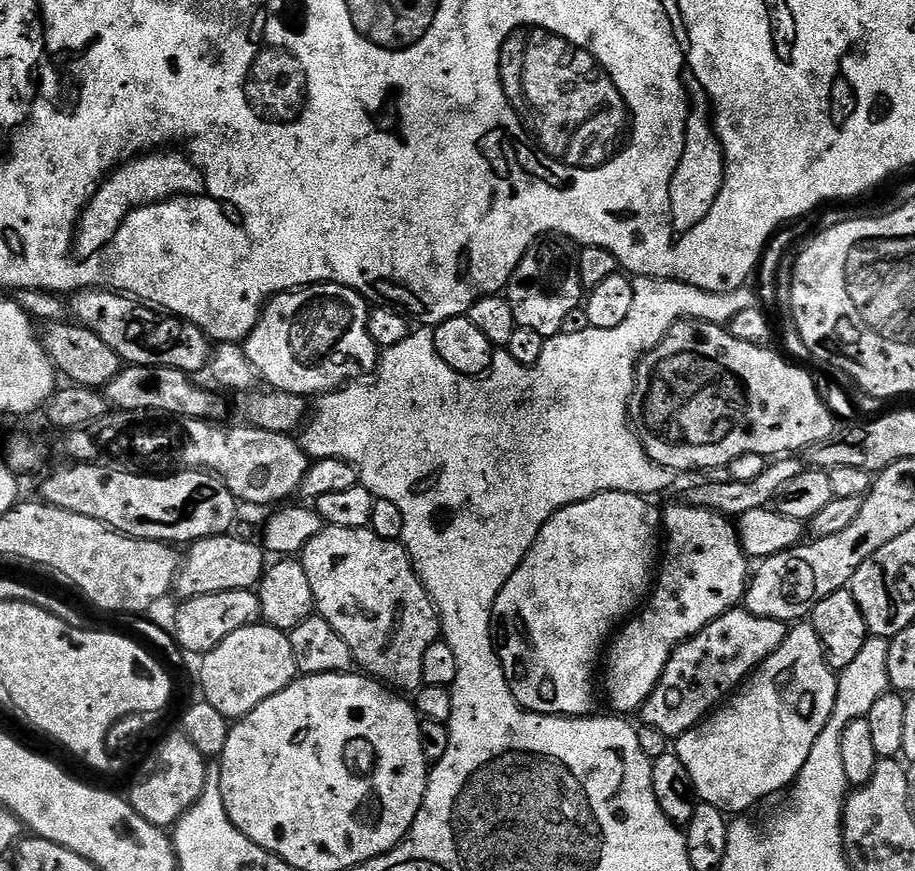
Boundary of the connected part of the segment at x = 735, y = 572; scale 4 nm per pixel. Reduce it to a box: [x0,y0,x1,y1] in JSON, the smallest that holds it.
[602,502,750,714]

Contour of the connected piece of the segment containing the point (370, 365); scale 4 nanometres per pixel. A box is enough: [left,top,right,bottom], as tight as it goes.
[243,284,380,398]

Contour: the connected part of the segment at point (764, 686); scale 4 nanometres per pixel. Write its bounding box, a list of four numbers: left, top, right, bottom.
[675,622,837,814]

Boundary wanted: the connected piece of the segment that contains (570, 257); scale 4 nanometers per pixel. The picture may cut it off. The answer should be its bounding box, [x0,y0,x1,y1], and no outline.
[506,234,586,338]

